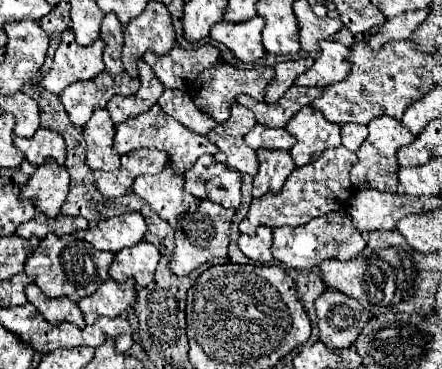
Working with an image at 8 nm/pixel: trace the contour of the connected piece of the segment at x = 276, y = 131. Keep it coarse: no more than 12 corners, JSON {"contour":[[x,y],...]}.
{"contour":[[255,124],[245,136],[253,150],[283,148],[295,144],[285,128]]}

